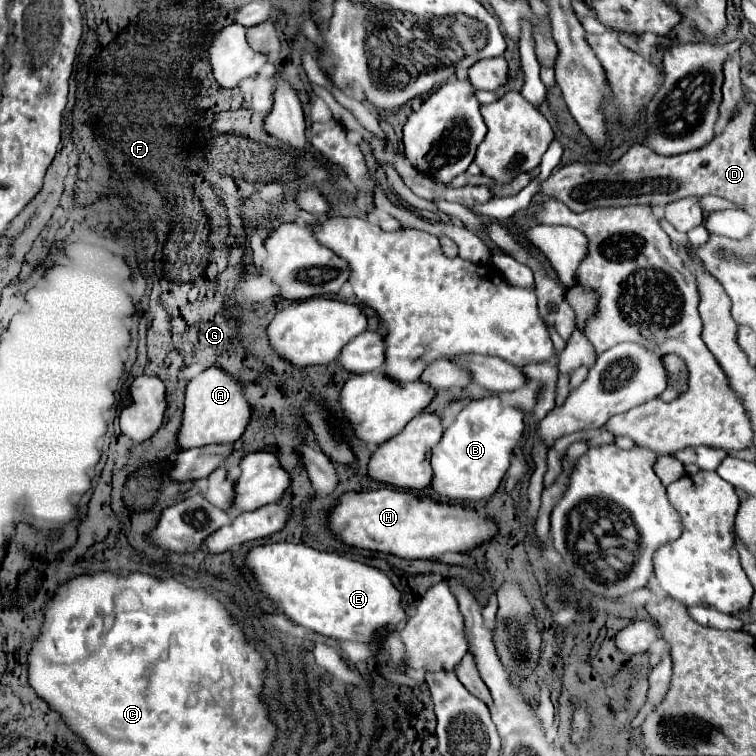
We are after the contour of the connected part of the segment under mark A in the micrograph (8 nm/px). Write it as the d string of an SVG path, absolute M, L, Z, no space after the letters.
M209 367L187 385L183 423L177 441L183 449L205 447L211 443L233 443L243 435L245 427L251 421L251 415L253 407L243 397L243 385L221 367Z

